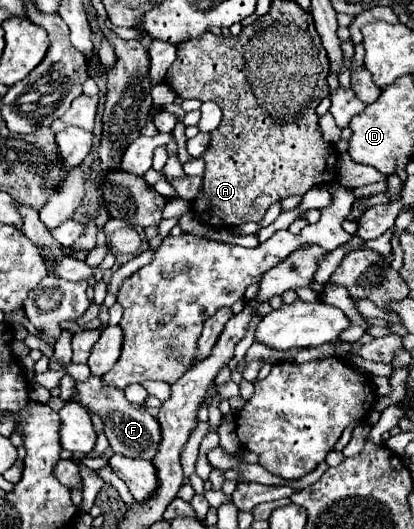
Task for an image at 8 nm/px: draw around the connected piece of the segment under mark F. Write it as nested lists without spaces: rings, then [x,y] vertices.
[[[89,375],[87,381],[75,383],[75,401],[79,401],[85,409],[89,409],[91,413],[99,415],[103,421],[103,431],[113,447],[115,453],[133,457],[133,459],[153,459],[159,439],[161,439],[161,431],[159,431],[159,423],[155,417],[151,417],[143,405],[137,403],[129,403],[125,399],[125,393],[113,385],[105,385],[101,377],[97,375]]]

